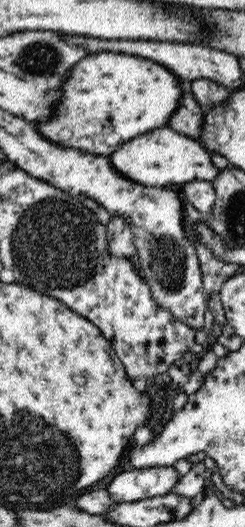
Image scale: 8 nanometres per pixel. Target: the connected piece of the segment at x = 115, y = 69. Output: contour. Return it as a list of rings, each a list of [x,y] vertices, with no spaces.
[[[112,51],[94,53],[72,67],[62,83],[62,99],[54,115],[46,121],[36,121],[35,125],[54,144],[110,156],[122,143],[138,135],[169,127],[170,117],[184,97],[182,83],[174,72],[154,61]]]

